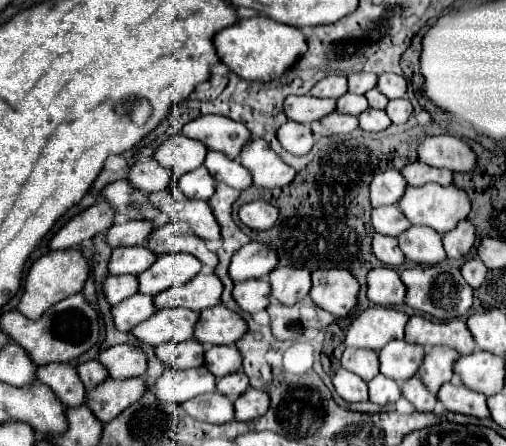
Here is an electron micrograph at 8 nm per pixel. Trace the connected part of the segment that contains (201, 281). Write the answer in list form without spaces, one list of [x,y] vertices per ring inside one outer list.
[[[198,273],[184,285],[164,289],[162,293],[154,295],[154,307],[183,307],[192,311],[202,311],[220,303],[222,283],[216,279],[214,273]]]

